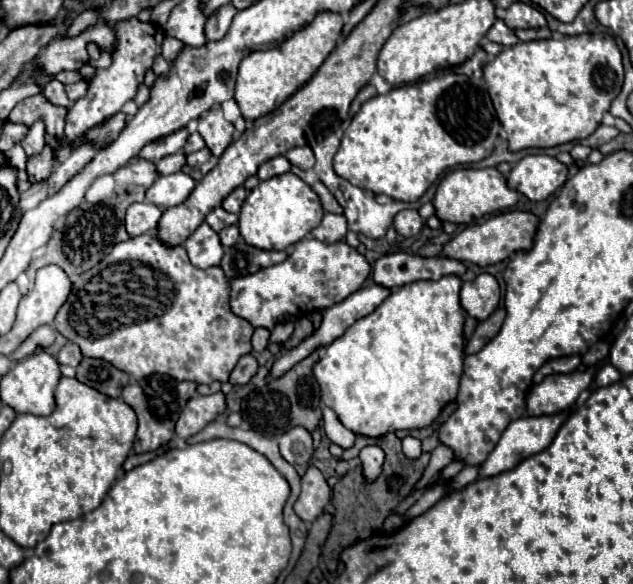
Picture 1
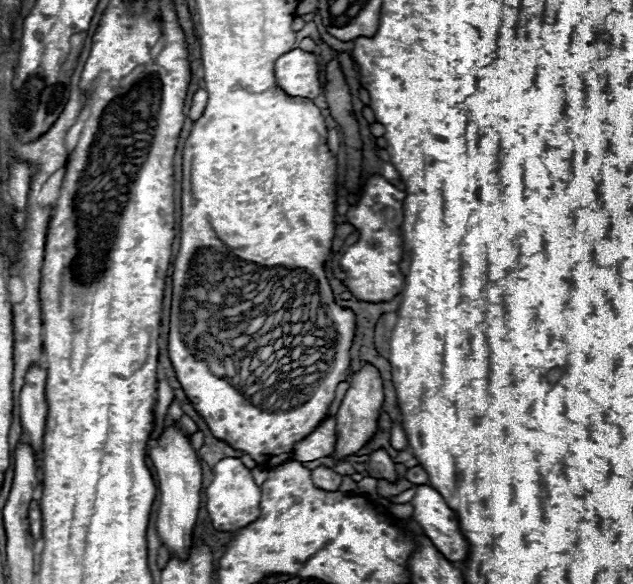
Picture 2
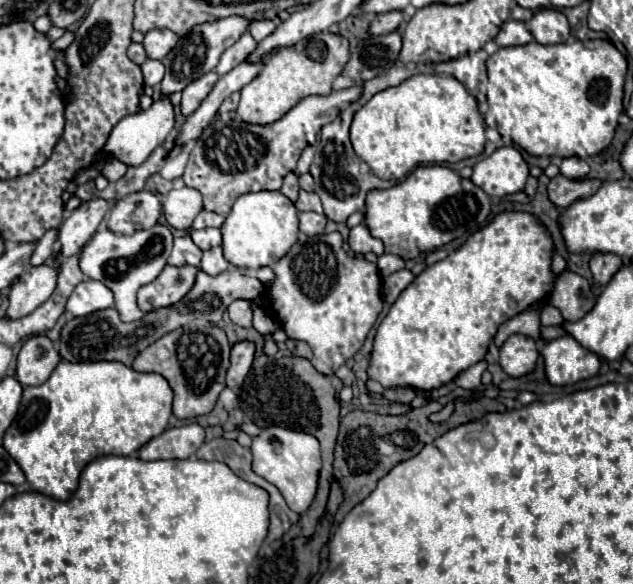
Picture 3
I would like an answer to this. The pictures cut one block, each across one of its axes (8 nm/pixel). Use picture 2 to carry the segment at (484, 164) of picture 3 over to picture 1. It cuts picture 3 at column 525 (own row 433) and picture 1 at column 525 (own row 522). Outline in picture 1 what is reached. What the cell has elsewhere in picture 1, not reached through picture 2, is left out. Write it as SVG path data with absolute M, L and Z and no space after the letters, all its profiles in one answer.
M546 154L524 156L510 172L508 186L530 200L546 200L568 178L568 166Z

